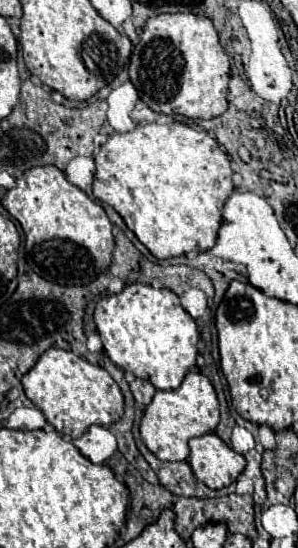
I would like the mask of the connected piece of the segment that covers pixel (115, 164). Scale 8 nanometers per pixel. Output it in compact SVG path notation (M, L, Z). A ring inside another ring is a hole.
M180 122L138 124L130 132L110 134L94 160L96 174L92 194L122 216L126 226L136 234L136 238L150 250L154 258L164 260L188 252L206 252L216 244L216 234L222 222L222 208L234 190L234 184L230 160L208 132L190 128Z

